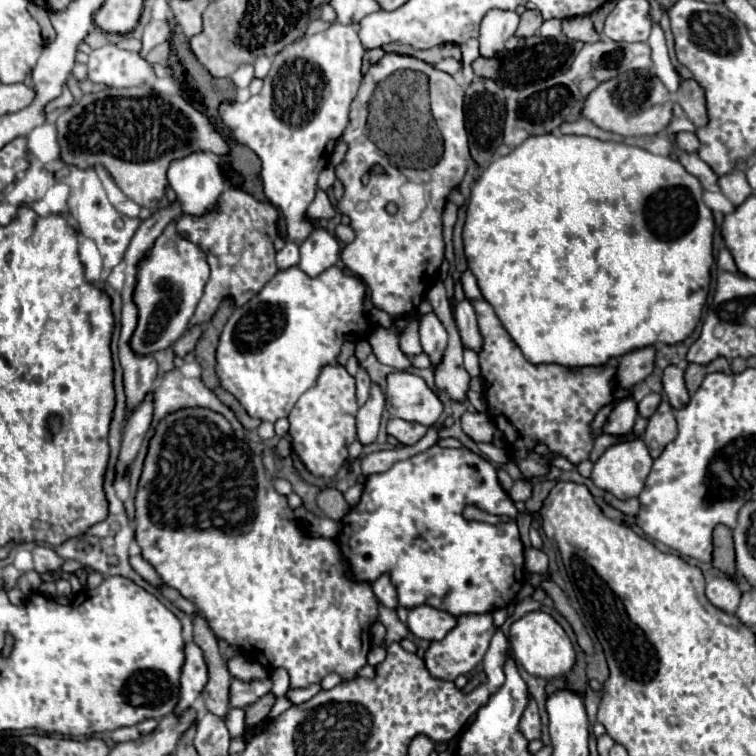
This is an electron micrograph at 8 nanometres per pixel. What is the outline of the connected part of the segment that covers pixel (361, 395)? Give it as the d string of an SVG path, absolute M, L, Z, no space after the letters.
M360 368L358 374L356 374L356 398L358 398L358 406L362 406L362 404L368 400L370 386L372 386L372 382L370 382L366 370Z

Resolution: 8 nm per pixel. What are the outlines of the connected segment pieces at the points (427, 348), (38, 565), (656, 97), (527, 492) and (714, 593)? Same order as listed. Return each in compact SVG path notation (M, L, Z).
M434 312L420 316L420 344L424 352L430 354L432 364L436 364L446 348L446 330Z
M36 546L32 550L32 556L34 556L34 570L44 574L44 572L54 572L54 570L60 570L64 560L48 546Z
M648 70L624 72L622 76L602 82L584 100L582 116L594 122L598 128L620 134L620 136L646 136L666 130L672 118L674 96L664 88L664 84Z
M518 480L514 482L512 490L510 490L510 498L512 500L528 500L532 496L532 484L528 480Z
M714 578L706 584L706 598L720 610L734 614L738 610L738 600L742 592L730 578Z

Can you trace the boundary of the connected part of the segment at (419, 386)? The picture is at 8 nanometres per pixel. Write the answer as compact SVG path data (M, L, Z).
M396 370L386 376L386 410L392 418L432 426L442 414L442 402L424 378Z

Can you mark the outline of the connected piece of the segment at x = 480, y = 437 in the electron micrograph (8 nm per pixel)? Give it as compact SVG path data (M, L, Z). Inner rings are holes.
M466 412L462 416L462 430L474 440L474 442L492 442L492 434L496 430L496 424L492 418L484 412L470 414Z

